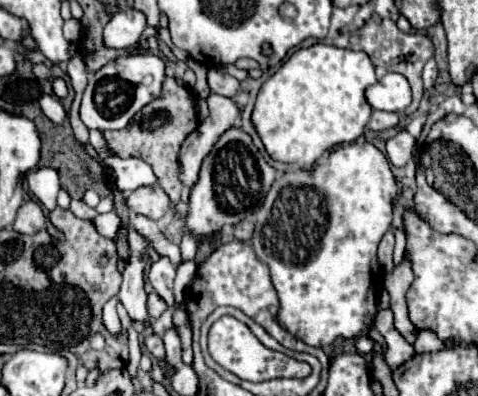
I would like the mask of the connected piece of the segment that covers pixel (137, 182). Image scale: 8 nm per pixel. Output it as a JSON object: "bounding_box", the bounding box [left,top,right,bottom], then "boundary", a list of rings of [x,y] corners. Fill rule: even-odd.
{"bounding_box":[89,131,157,193],"boundary":[[[91,131],[89,133],[89,143],[95,147],[99,157],[103,159],[103,165],[109,169],[109,173],[115,179],[115,185],[121,193],[135,191],[137,187],[145,185],[155,185],[157,177],[153,169],[143,161],[143,159],[133,159],[133,161],[123,161],[121,157],[115,157],[107,151],[105,139],[101,131]]]}

